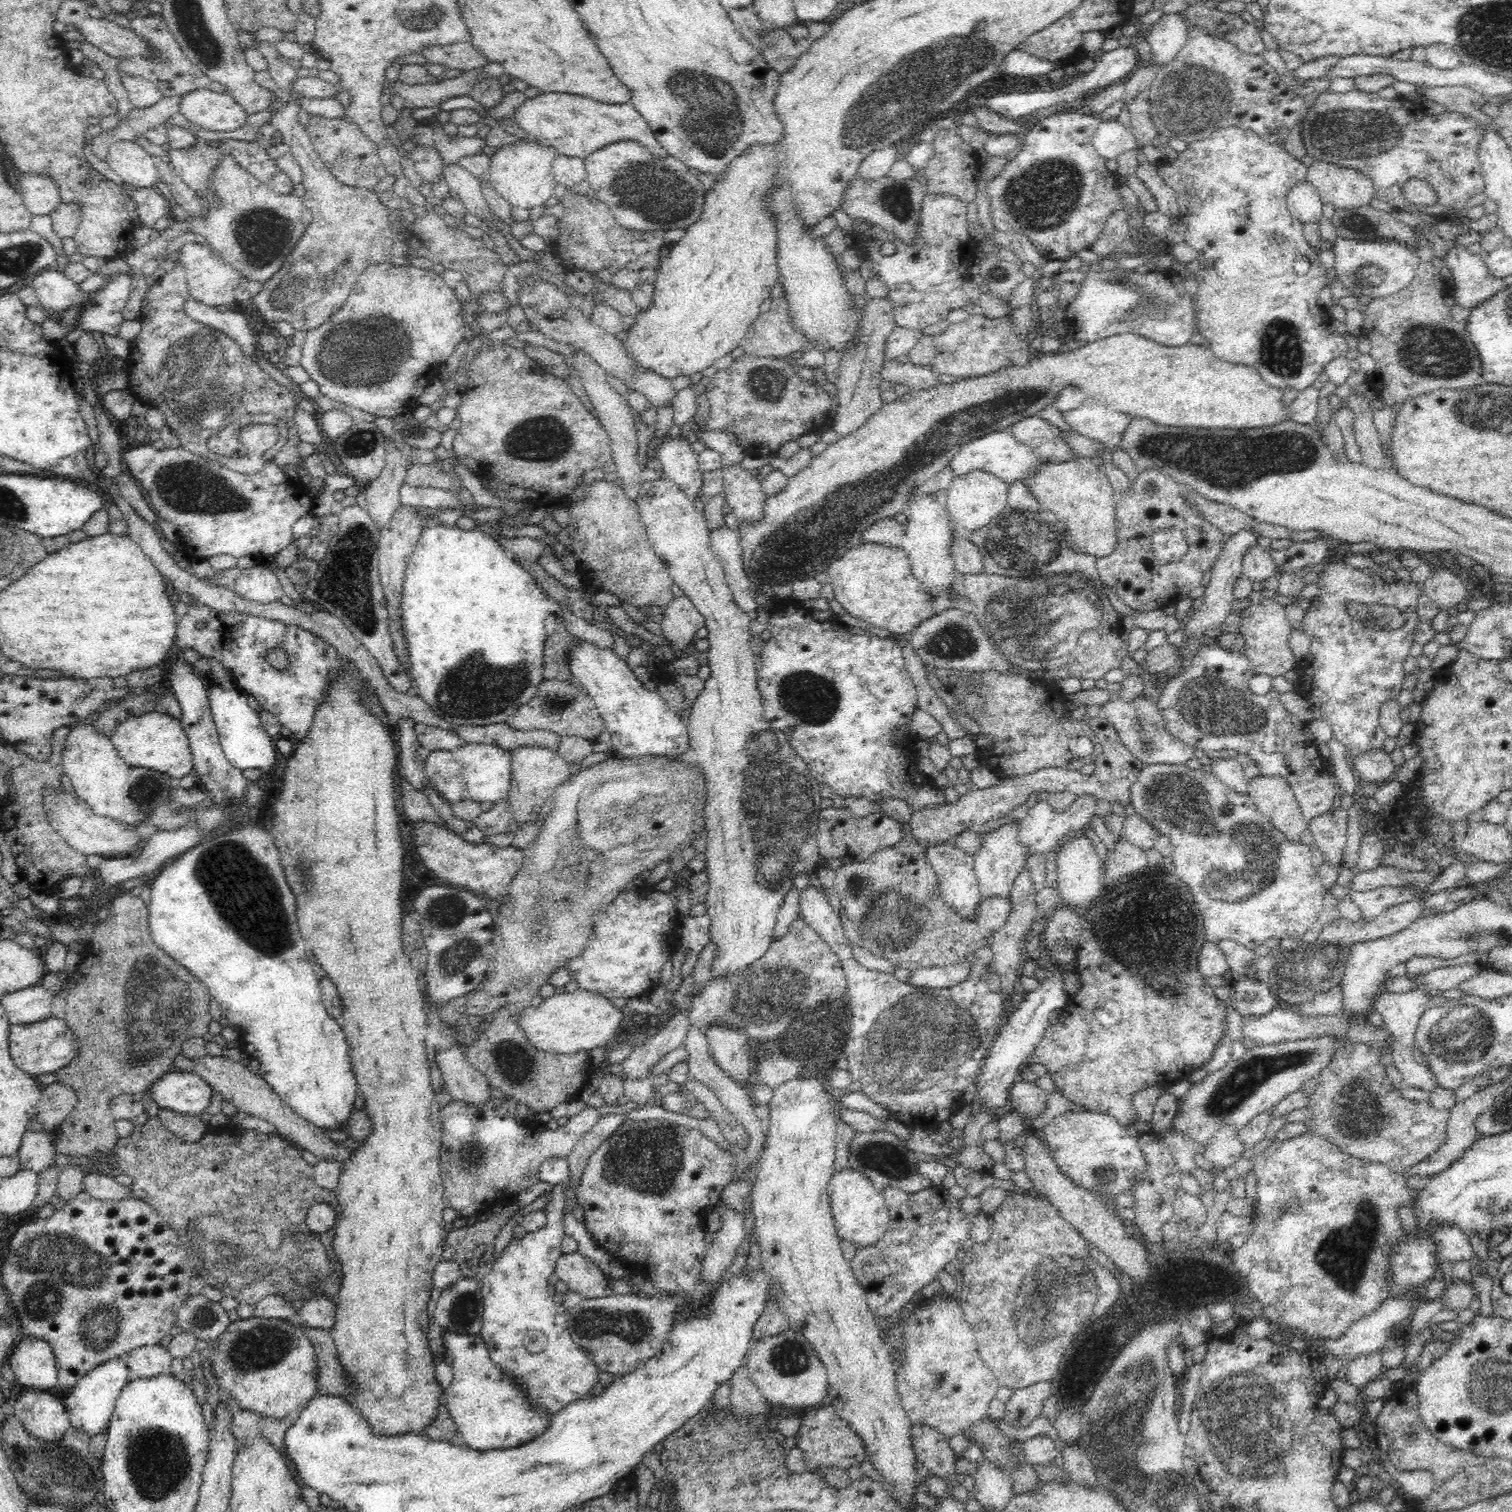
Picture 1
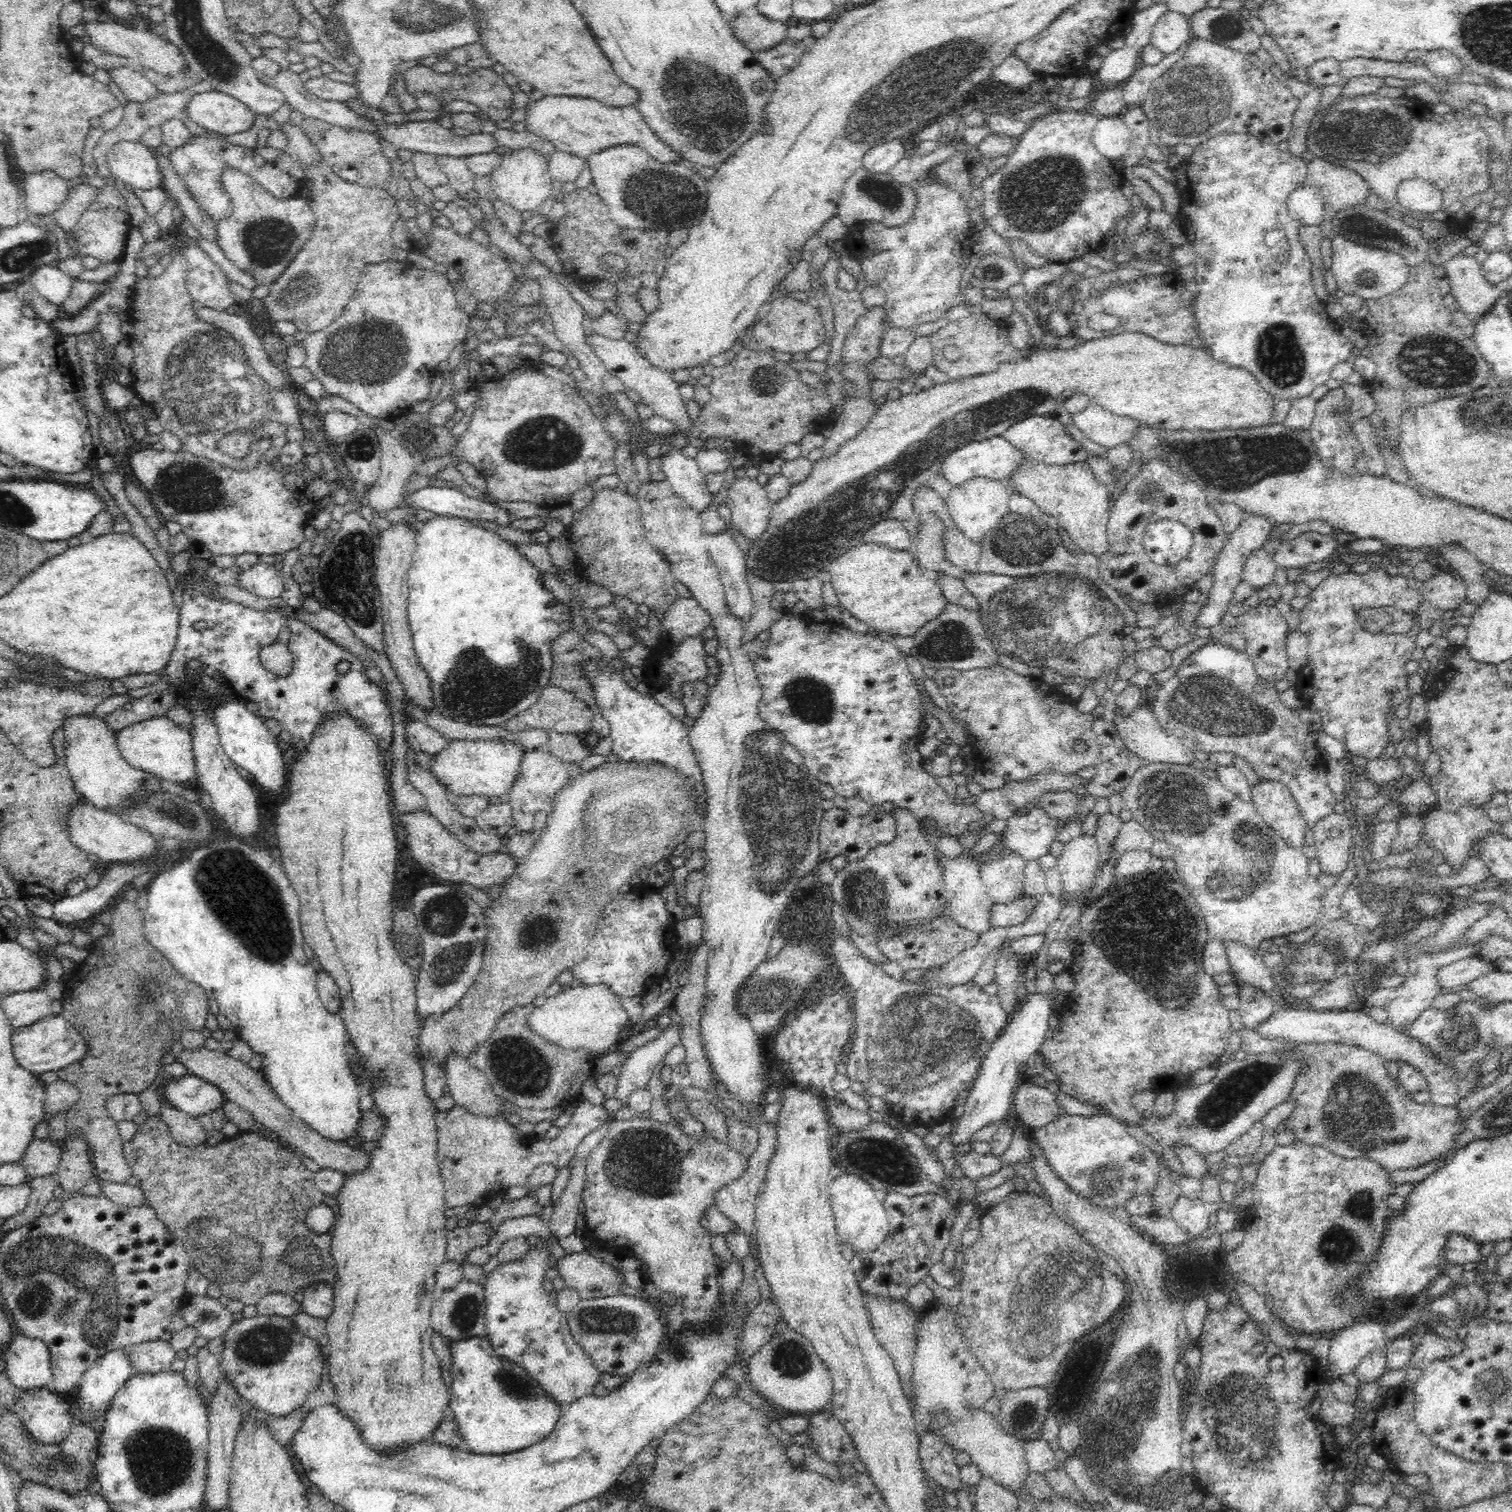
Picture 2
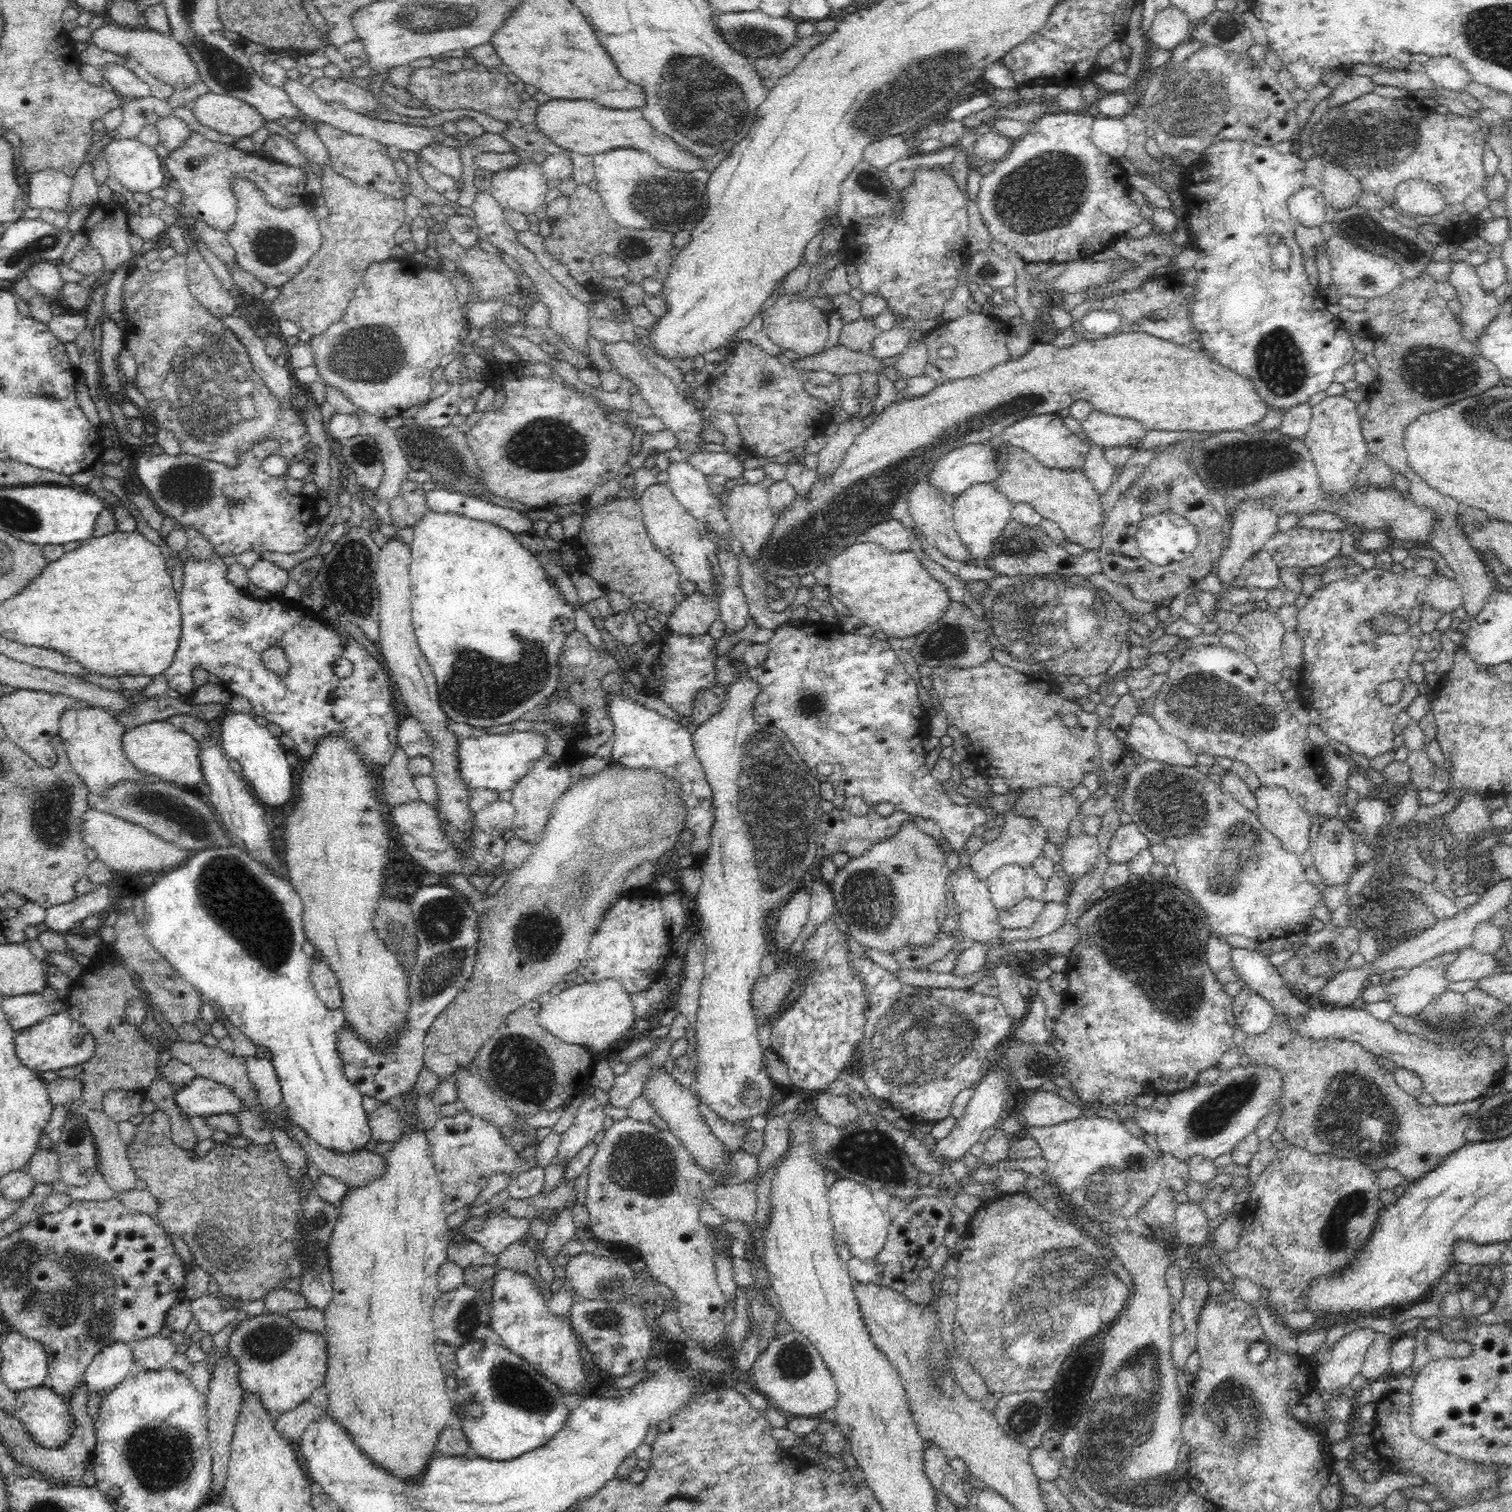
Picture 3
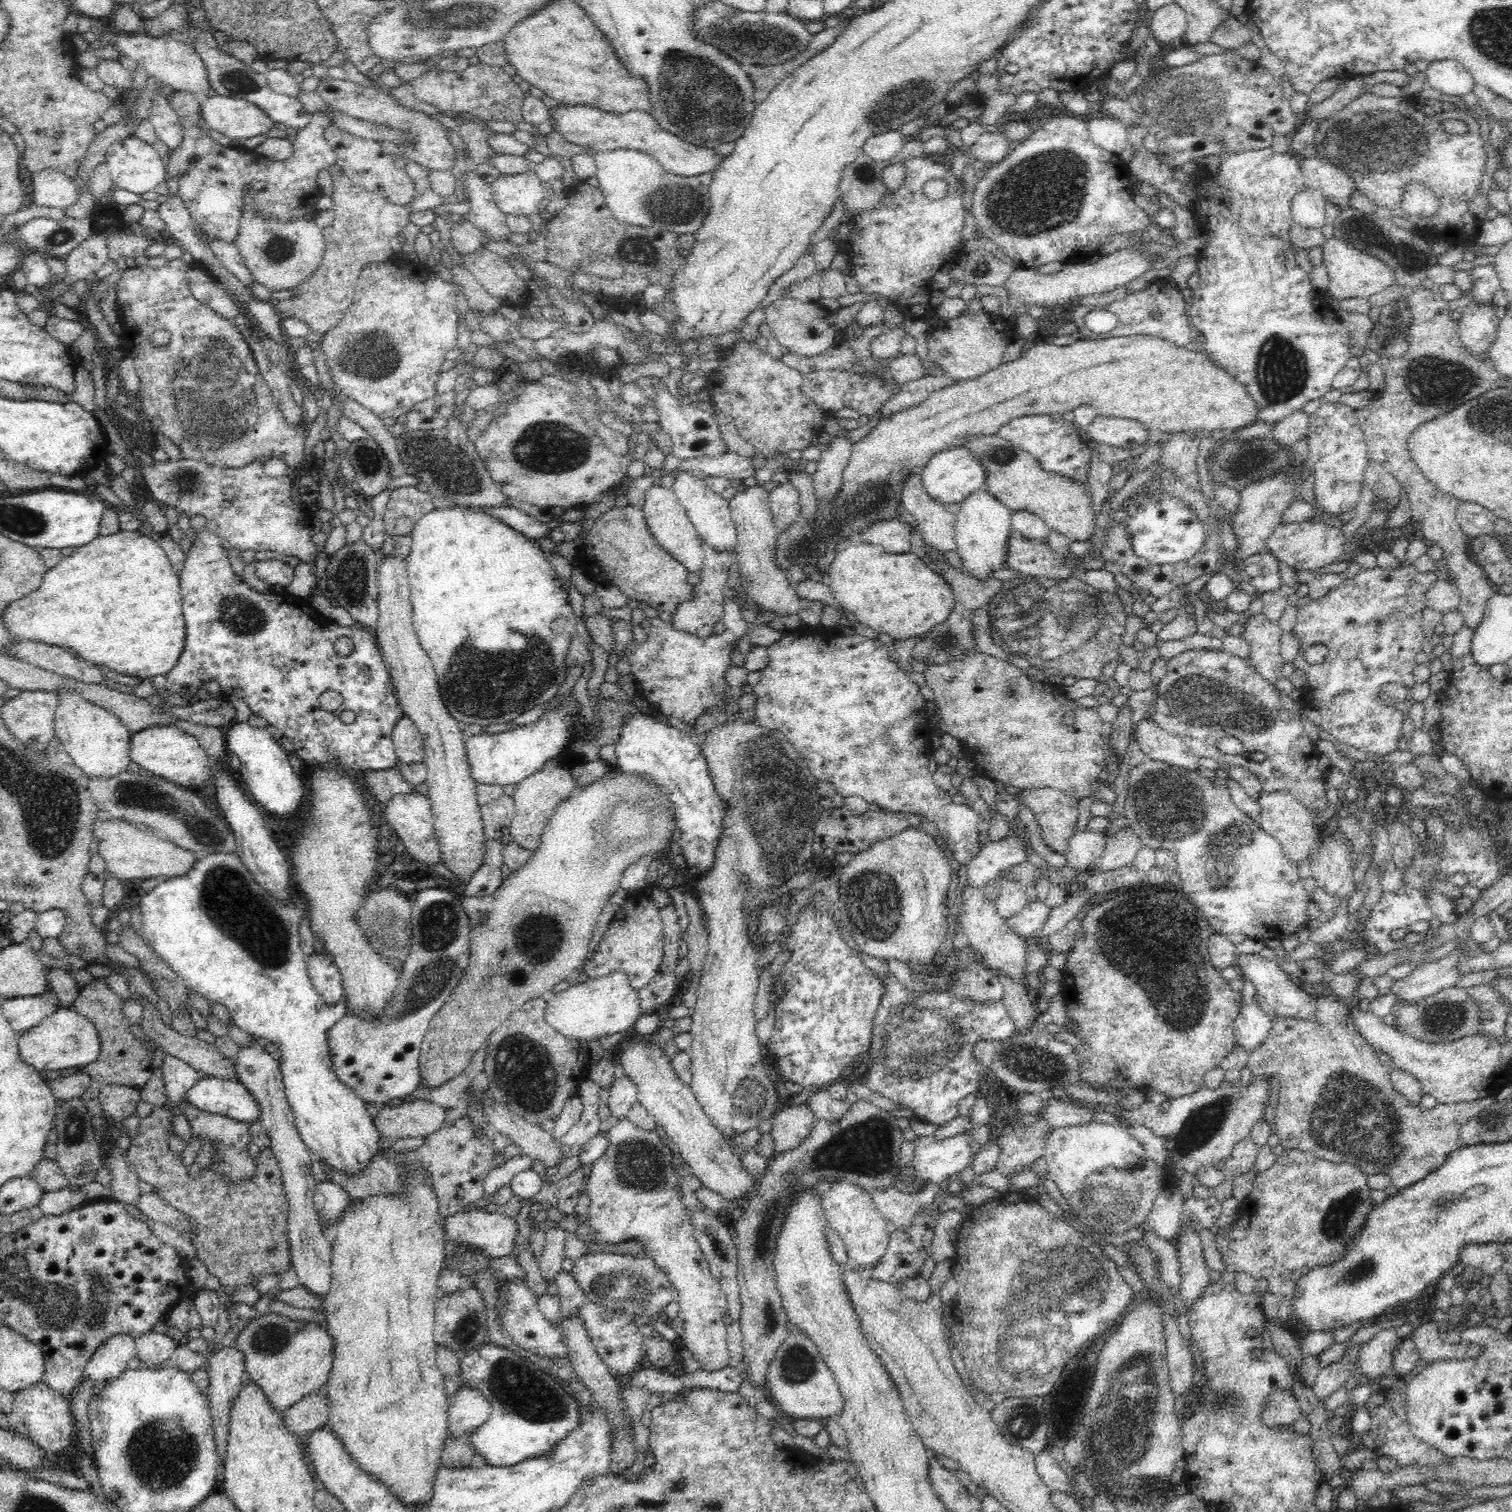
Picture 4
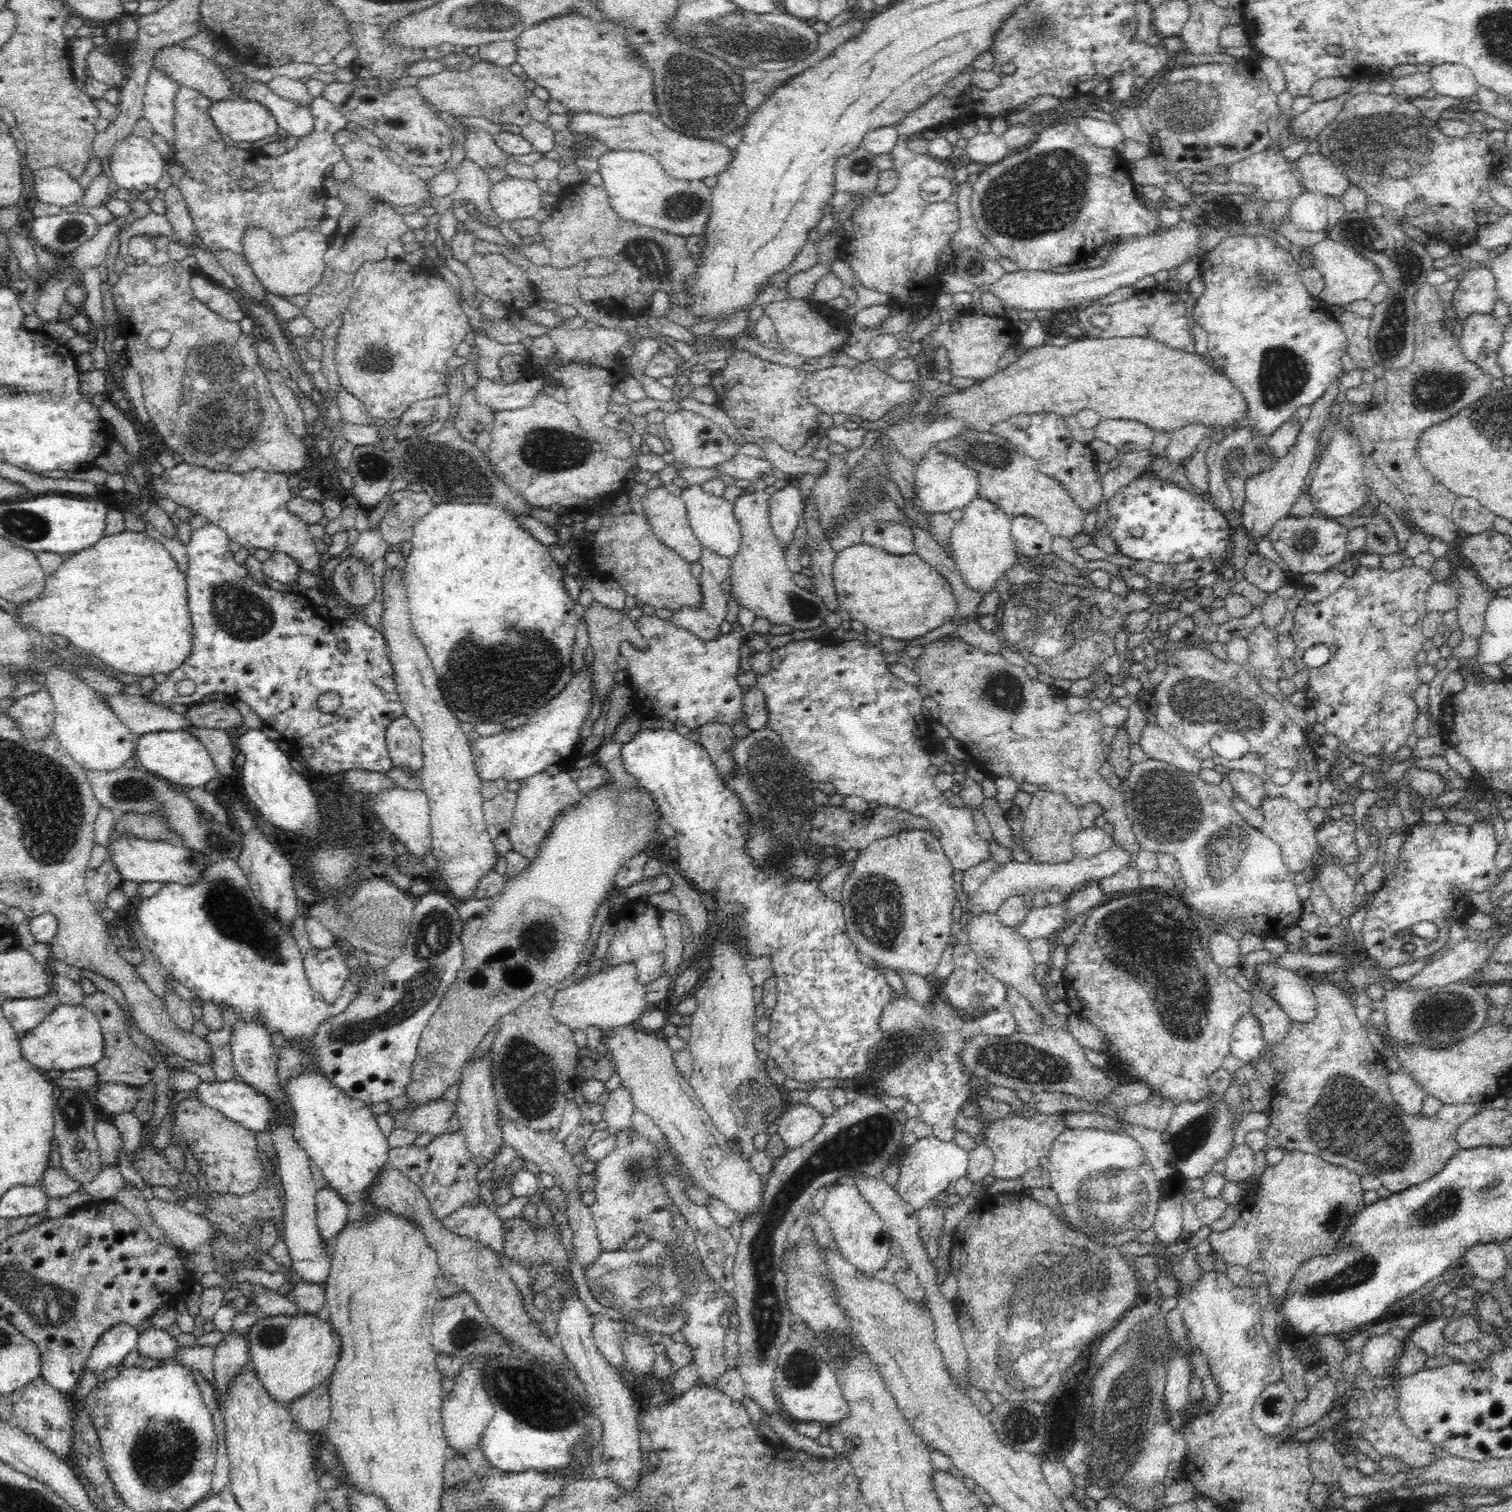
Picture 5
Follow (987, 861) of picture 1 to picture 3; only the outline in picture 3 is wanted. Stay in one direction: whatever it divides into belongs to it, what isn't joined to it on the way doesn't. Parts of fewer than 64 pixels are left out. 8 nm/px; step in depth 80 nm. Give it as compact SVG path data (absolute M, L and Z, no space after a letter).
M1010 864L987 878L987 887L997 909L1007 909L1025 897L1025 871L1023 866Z

